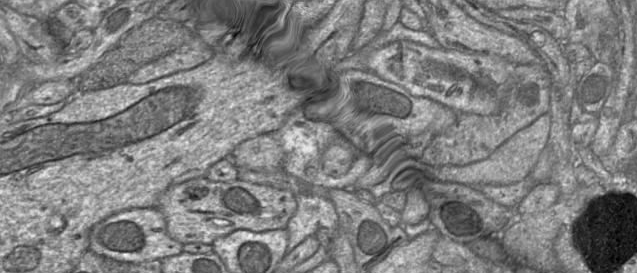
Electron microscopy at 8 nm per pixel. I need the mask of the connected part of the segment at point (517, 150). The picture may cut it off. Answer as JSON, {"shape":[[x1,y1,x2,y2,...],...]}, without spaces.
{"shape":[[545,114,535,120,528,127,516,132,511,138,498,147,488,158,473,162,458,170,428,170,429,173,411,172,401,177,427,178,430,182,456,184,456,185,509,185,527,177,541,152,548,144,551,129,551,117]]}

